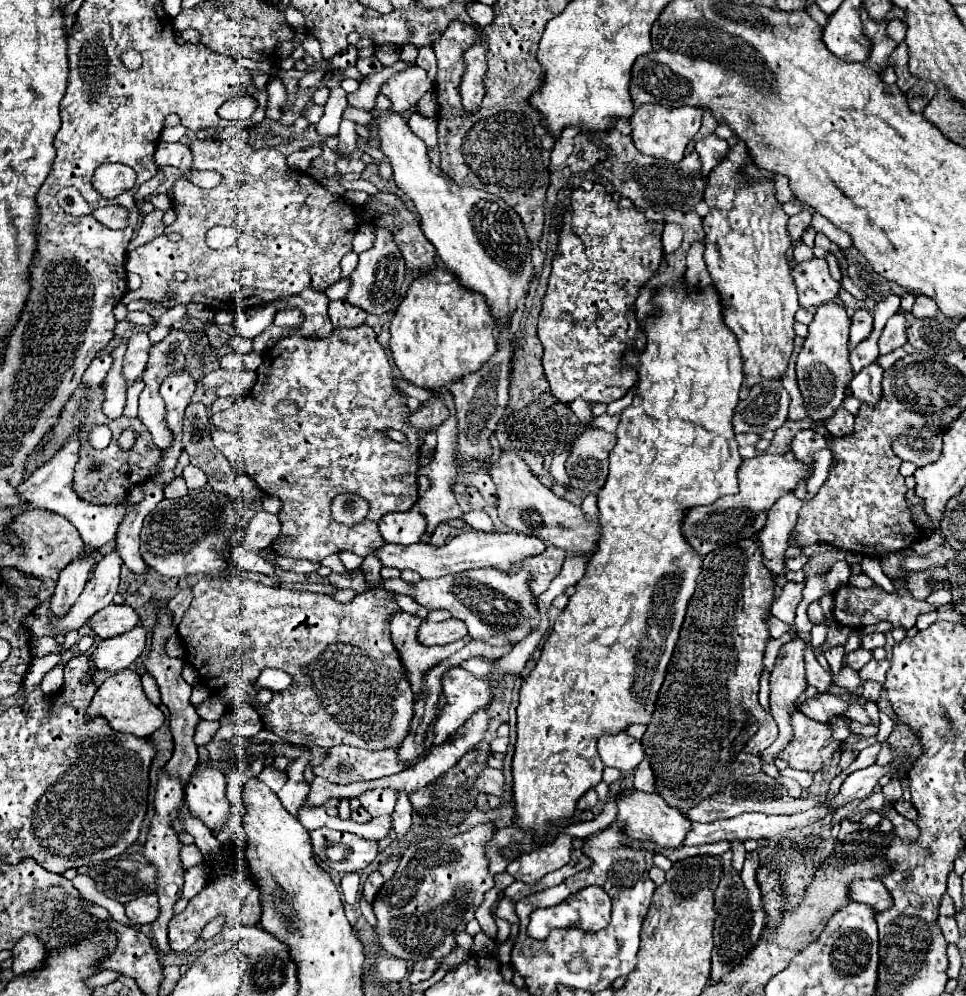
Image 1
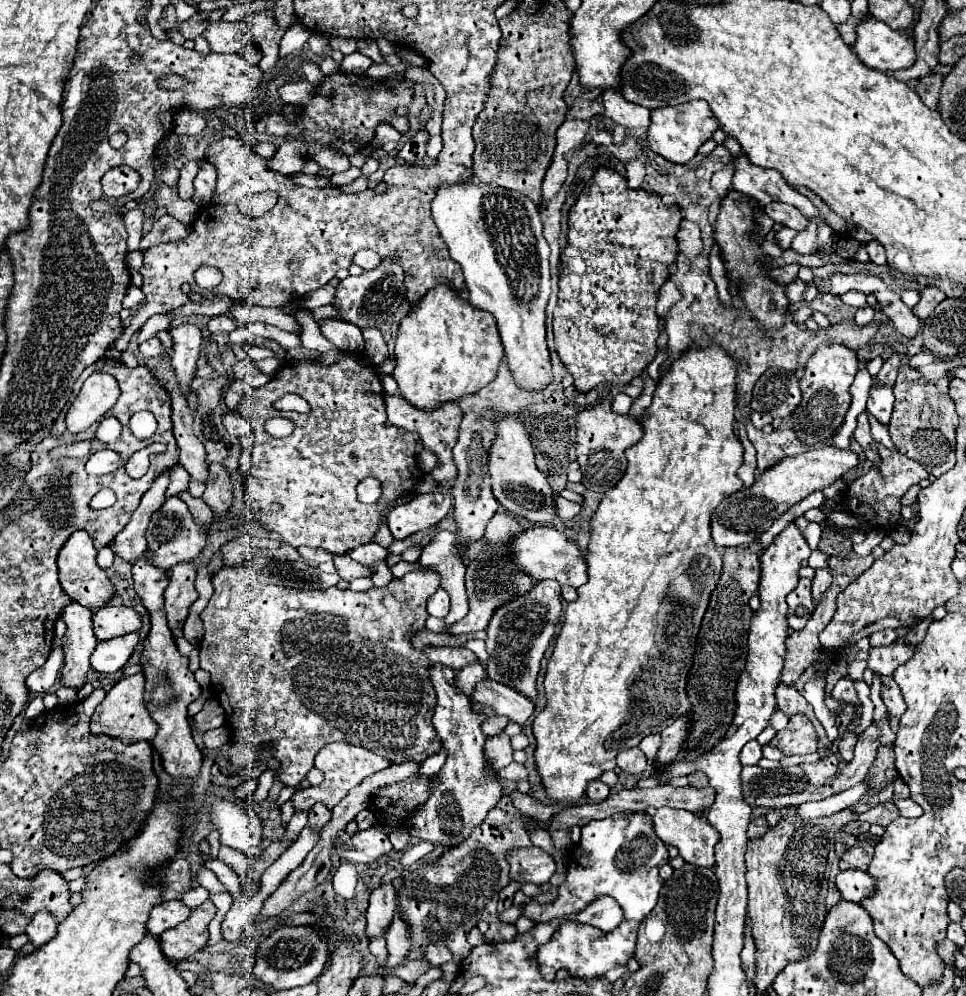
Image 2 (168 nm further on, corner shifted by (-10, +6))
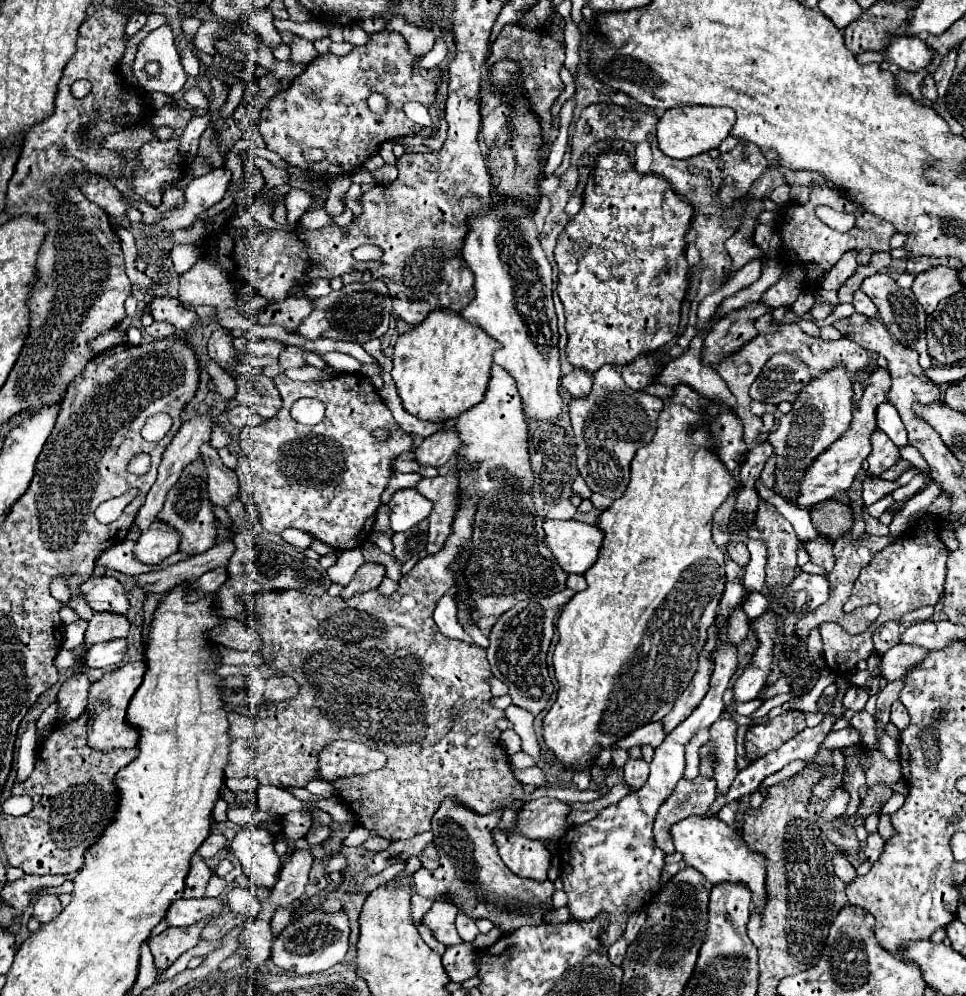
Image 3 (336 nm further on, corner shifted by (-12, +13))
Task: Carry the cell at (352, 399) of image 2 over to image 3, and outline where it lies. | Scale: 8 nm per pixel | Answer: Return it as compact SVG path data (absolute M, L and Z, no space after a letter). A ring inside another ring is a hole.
M356 371L356 373L336 373L334 377L324 379L324 381L292 381L292 379L288 379L286 375L278 375L278 377L274 379L274 385L276 385L276 389L278 389L280 395L282 395L282 409L280 409L272 419L266 419L262 425L258 425L258 427L248 427L248 429L242 431L242 435L240 435L240 451L242 451L242 455L238 457L238 465L236 465L236 473L238 473L238 477L240 477L240 487L252 495L254 505L256 505L256 509L258 509L258 513L260 513L260 523L262 523L262 527L264 527L266 531L270 531L270 533L280 533L280 531L284 531L286 527L294 527L294 529L306 531L306 533L310 533L312 537L316 537L316 539L320 539L320 541L332 545L336 551L346 551L346 549L354 549L354 547L364 545L364 541L368 541L368 537L372 535L374 511L378 509L380 497L382 497L382 493L384 493L384 489L386 489L390 477L394 475L392 463L394 463L394 459L396 459L400 453L412 449L412 435L400 429L400 425L394 421L390 409L382 403L382 399L380 399L376 387L372 385L372 381L370 381L366 375L358 373L358 371ZM300 397L316 397L316 399L320 399L320 401L326 405L326 415L324 415L324 419L322 419L318 425L314 425L314 427L302 425L302 423L296 423L296 421L290 417L290 407L292 407L292 403L294 403L296 399L300 399ZM376 429L386 429L386 431L388 431L388 439L386 439L386 441L376 439L376 437L374 437L374 431L376 431Z

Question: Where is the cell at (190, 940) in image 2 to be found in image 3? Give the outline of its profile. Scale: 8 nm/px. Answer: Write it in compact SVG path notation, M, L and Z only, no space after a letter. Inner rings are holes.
M204 919L204 923L194 923L192 927L168 927L160 935L150 939L150 949L154 955L154 963L158 969L170 967L182 953L196 947L200 943L200 931L212 919Z

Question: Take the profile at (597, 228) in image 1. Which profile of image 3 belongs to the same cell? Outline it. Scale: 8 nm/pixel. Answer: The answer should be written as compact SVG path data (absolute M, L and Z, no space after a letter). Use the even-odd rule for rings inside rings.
M602 153L598 155L596 159L596 169L592 173L592 177L588 179L586 183L586 189L584 189L584 203L582 203L582 209L580 213L566 225L566 229L560 233L558 237L558 245L556 245L556 253L554 253L554 259L556 259L556 265L560 269L560 275L558 275L558 295L560 295L560 301L564 305L564 311L566 311L566 331L568 331L568 345L566 345L566 359L578 367L578 369L584 369L588 373L596 373L602 365L628 365L632 363L638 355L642 353L654 353L656 349L664 347L676 333L678 333L678 323L680 323L680 303L686 295L686 289L688 289L688 263L686 263L686 257L684 257L684 235L690 227L690 221L692 221L692 215L694 215L694 209L690 207L688 201L684 201L682 197L678 197L670 183L664 179L664 177L658 177L658 175L640 175L634 165L630 163L628 155L626 153Z

